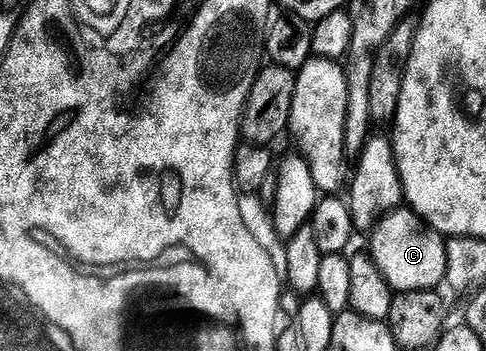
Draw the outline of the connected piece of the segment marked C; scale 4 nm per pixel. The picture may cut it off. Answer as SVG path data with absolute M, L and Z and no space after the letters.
M401 207L384 215L375 224L370 237L370 256L395 292L435 290L445 282L445 236L433 228L428 228L410 208Z

